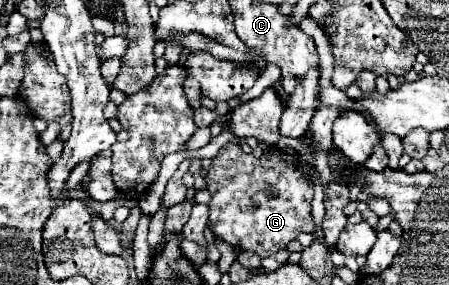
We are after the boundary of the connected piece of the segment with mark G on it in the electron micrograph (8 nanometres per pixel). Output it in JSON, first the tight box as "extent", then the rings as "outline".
{"extent":[205,143,313,257],"outline":[[[227,143],[217,157],[213,157],[213,165],[205,177],[207,191],[211,193],[209,201],[209,229],[215,237],[227,241],[235,249],[257,253],[259,257],[269,257],[289,245],[299,233],[313,233],[313,217],[311,217],[311,199],[313,199],[313,185],[309,185],[303,175],[289,163],[279,159],[279,151],[273,147],[269,155],[261,159],[253,157],[251,153],[243,153],[239,143]]]}

